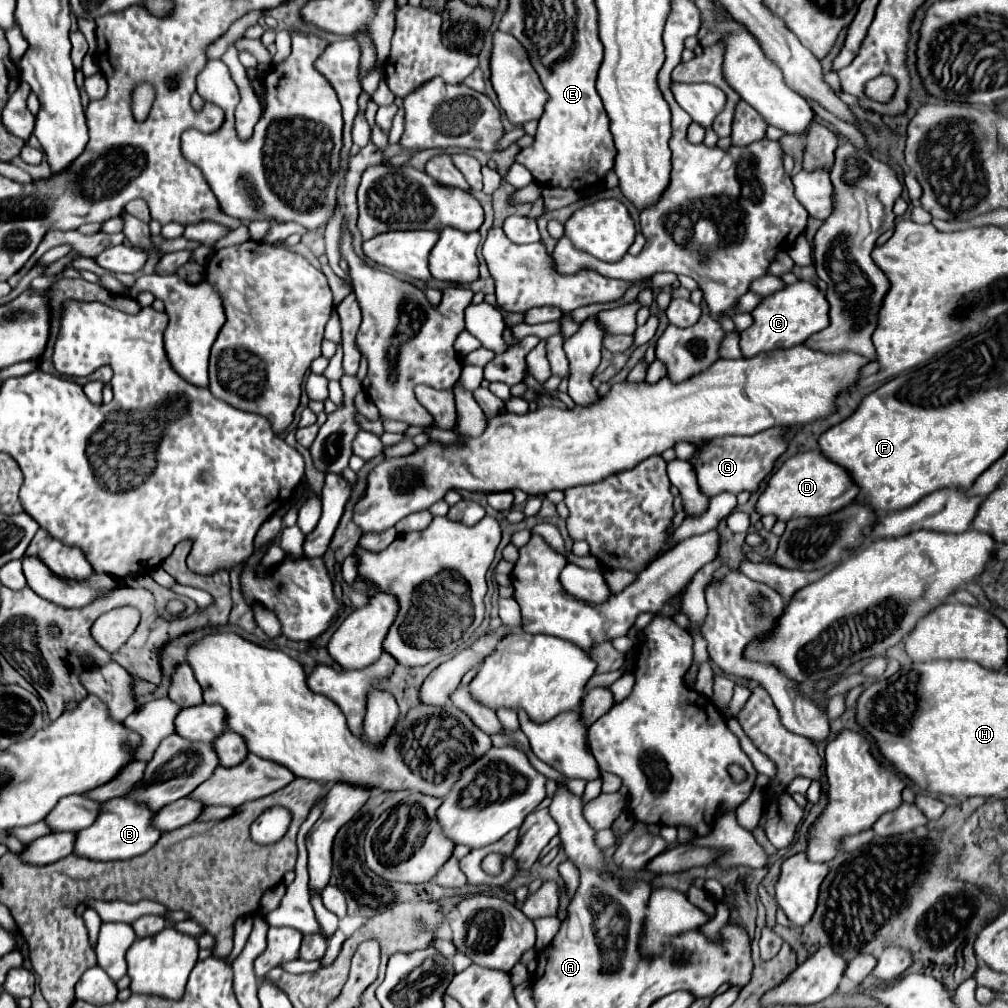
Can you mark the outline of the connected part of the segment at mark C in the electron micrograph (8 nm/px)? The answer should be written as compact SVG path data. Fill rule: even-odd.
M799 281L795 285L787 285L783 291L765 297L751 315L755 323L741 333L741 351L745 357L755 357L759 353L789 349L805 343L813 333L829 325L829 303L815 285Z

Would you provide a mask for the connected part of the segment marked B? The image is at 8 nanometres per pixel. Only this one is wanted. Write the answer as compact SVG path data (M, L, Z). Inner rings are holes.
M111 799L101 805L101 815L97 821L77 833L75 841L75 855L89 857L97 861L109 859L131 859L135 855L143 855L149 851L161 837L161 831L151 825L155 811L151 811L145 803L135 799Z

